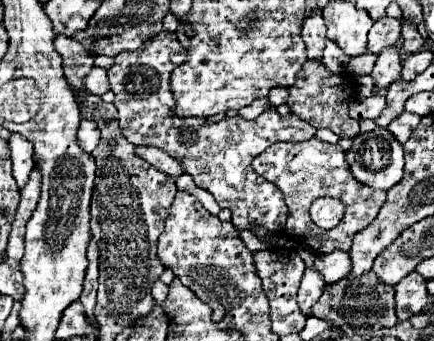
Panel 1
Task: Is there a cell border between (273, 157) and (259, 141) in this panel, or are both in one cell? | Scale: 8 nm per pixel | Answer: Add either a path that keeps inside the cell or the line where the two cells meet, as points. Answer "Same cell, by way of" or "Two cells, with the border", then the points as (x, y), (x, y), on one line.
Two cells, with the border (283, 196), (275, 184), (268, 182), (268, 180), (254, 172), (252, 162), (256, 156), (259, 156), (276, 142), (292, 141), (298, 143), (309, 140)

